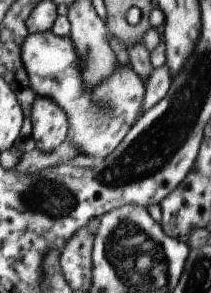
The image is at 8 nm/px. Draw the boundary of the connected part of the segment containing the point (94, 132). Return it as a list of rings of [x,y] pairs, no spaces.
[[[51,30],[27,34],[20,49],[20,58],[30,88],[37,97],[51,100],[67,118],[67,137],[83,155],[107,157],[123,139],[129,128],[142,115],[142,99],[146,83],[131,66],[115,64],[113,71],[88,90],[80,76],[80,59],[70,37],[57,37]]]

